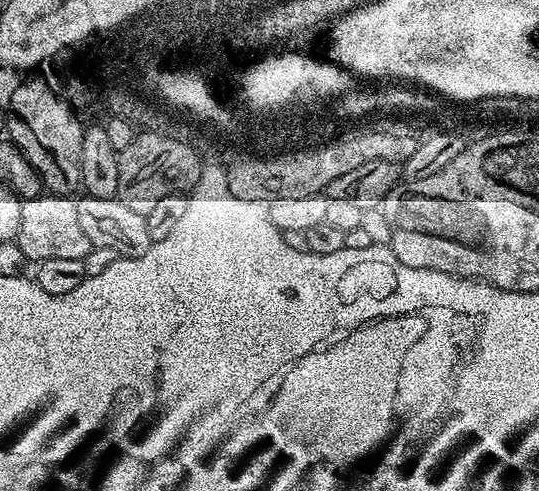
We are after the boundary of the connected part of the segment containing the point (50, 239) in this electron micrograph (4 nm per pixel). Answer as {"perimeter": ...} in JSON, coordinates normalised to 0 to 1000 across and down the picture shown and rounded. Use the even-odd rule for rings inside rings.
{"perimeter":[[[80,393],[41,411],[30,495],[56,538],[119,527],[158,527],[174,501],[147,460],[147,426],[126,395]]]}

